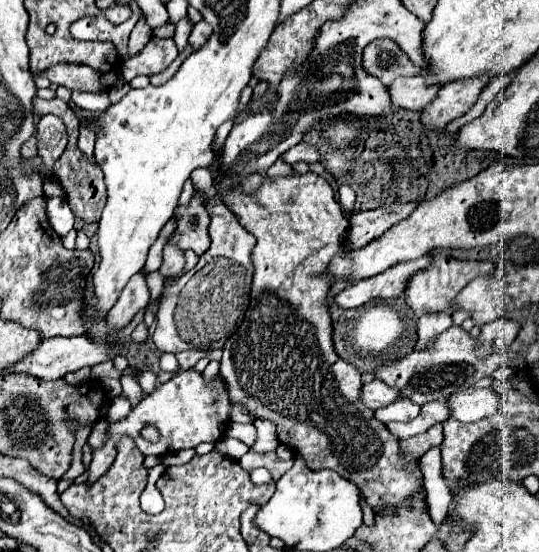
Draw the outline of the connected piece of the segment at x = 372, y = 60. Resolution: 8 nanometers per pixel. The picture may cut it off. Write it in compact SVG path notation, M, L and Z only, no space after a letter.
M376 39L364 47L362 53L364 69L378 77L384 87L390 87L396 77L414 77L422 69L412 65L408 55L392 39Z

